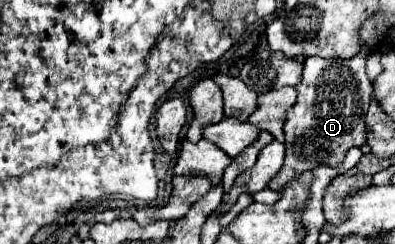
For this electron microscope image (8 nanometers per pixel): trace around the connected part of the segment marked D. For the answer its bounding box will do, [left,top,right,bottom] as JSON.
[270,48,372,190]

